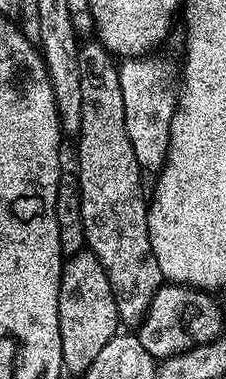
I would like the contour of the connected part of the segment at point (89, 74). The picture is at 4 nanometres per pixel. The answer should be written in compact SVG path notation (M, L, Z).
M91 39L77 46L74 54L74 70L80 81L80 131L78 141L78 186L80 187L80 215L84 215L85 248L100 259L116 299L118 320L123 326L137 327L152 303L152 295L164 284L160 263L152 251L152 239L148 235L147 198L142 198L143 166L139 165L132 143L126 134L124 123L124 95L120 91L118 65L115 58L102 46L101 41Z

